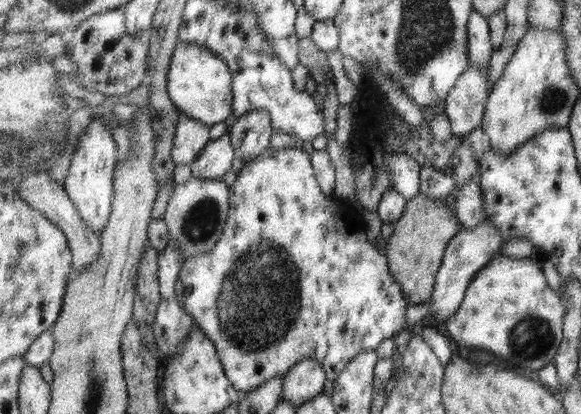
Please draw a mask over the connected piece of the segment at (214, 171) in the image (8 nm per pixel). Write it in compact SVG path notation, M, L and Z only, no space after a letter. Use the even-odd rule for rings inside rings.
M225 132L218 139L212 140L191 165L195 178L205 180L222 180L233 168L236 148L233 148L232 137Z

